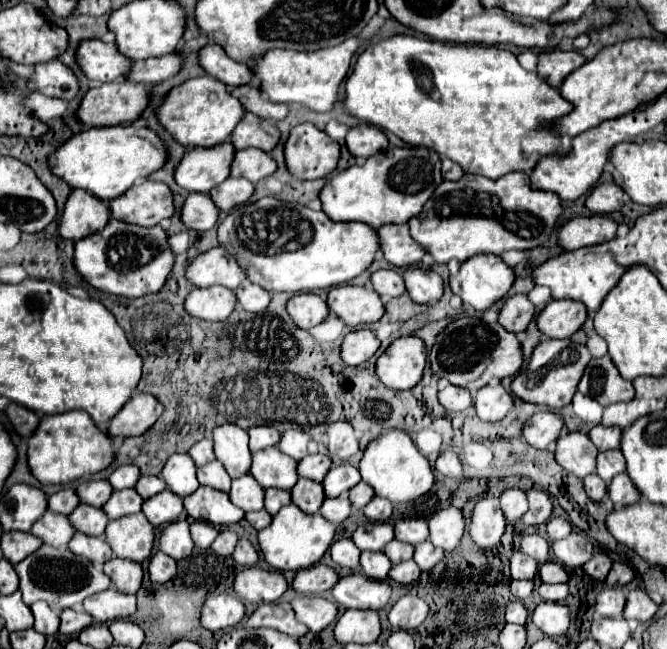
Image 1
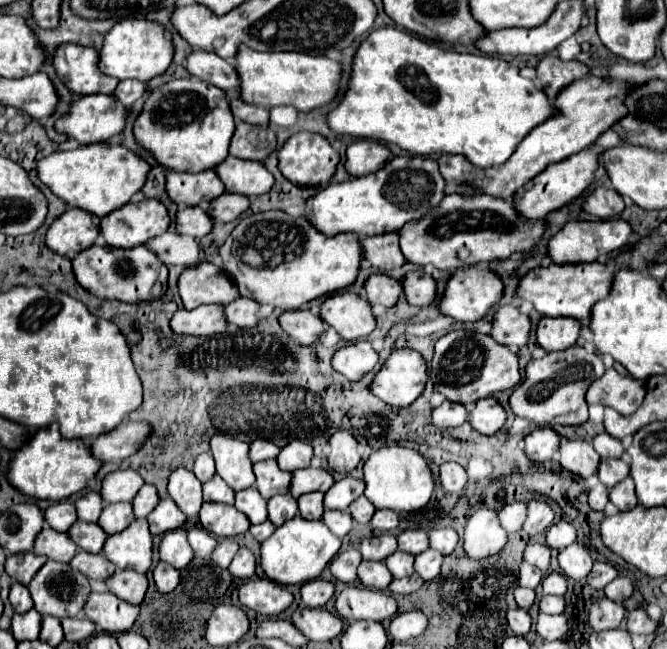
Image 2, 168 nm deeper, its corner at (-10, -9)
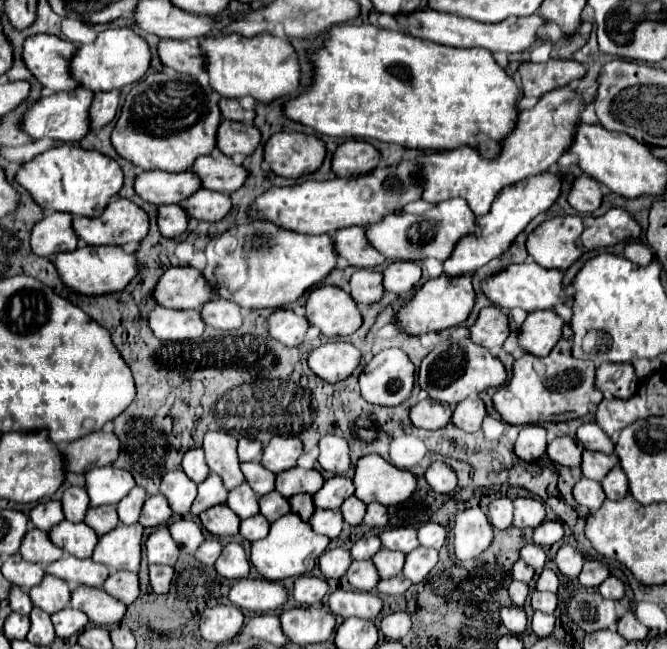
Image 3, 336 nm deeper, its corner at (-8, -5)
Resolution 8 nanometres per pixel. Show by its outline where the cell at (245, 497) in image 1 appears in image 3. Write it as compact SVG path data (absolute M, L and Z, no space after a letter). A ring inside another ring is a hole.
M244 482L244 484L240 484L238 488L230 490L226 504L228 504L242 520L252 518L252 516L258 514L258 496L256 496L256 492L248 486L248 482Z

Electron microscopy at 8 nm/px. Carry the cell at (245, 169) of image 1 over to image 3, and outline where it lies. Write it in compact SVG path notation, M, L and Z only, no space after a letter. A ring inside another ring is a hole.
M220 150L198 158L196 166L192 166L192 172L202 178L202 188L226 194L240 190L250 178L250 172L242 164L236 164L230 156L224 156Z

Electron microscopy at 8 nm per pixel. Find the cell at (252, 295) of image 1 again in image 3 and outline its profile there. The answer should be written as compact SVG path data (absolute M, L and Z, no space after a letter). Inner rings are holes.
M218 298L218 300L210 300L204 304L202 308L202 316L204 322L212 328L220 328L220 330L232 330L232 328L240 328L242 324L242 314L240 314L240 306L236 302Z

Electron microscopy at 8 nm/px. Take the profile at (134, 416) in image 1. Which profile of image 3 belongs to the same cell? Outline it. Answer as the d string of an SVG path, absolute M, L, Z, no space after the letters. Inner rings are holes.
M98 430L86 434L84 438L70 442L64 448L66 470L68 472L88 472L92 468L100 468L112 464L120 454L120 440L114 432Z

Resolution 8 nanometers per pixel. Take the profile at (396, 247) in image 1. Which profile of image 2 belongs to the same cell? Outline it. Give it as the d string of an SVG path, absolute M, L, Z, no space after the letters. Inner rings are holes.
M396 232L362 238L360 244L362 244L364 260L368 260L380 272L396 270L406 262L400 248L398 248L398 234Z

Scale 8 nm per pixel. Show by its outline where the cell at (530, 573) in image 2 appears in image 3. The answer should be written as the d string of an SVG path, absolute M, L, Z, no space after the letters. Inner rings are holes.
M518 560L518 562L514 564L514 568L512 568L512 576L514 576L514 580L530 582L532 576L534 576L534 570L532 570L532 566L528 566L524 560Z

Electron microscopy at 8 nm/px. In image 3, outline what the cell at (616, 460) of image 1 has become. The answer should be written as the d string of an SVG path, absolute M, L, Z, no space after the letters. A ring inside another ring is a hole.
M584 450L582 454L582 474L596 482L602 482L604 474L608 474L616 464L618 464L616 454L600 454L592 450Z

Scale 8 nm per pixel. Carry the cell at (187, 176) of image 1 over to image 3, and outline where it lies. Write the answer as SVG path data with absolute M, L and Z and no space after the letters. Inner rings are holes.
M140 172L134 190L152 204L180 204L202 188L202 180L194 172Z

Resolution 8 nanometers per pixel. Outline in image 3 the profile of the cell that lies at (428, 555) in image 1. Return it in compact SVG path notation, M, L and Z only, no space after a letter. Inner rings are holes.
M420 546L420 548L412 550L410 554L406 554L406 564L404 564L402 574L404 574L404 578L408 578L416 584L428 576L428 572L436 566L436 562L438 562L438 552L432 548Z

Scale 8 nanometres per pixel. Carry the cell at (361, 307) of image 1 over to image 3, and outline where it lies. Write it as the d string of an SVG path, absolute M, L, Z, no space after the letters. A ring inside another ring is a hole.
M318 286L310 292L306 318L328 338L350 336L364 322L354 298L336 286Z

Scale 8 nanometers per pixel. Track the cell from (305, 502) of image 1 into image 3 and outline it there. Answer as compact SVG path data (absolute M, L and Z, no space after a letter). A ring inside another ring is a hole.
M296 494L290 498L290 506L292 512L298 514L300 518L304 518L304 522L314 514L314 502L312 502L312 494Z

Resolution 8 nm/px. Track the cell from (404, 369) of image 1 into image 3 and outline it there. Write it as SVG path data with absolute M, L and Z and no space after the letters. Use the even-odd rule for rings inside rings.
M400 348L378 352L360 374L360 392L366 402L380 406L402 404L414 388L414 364Z

